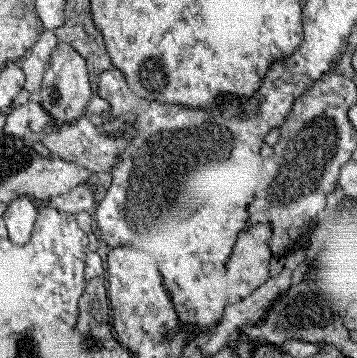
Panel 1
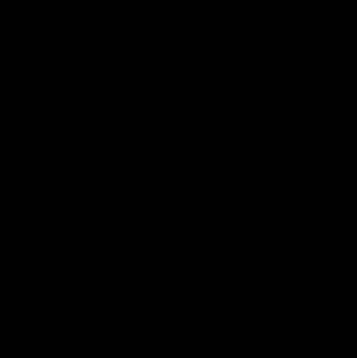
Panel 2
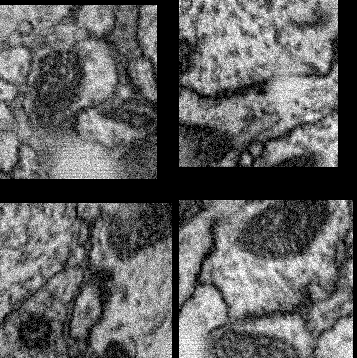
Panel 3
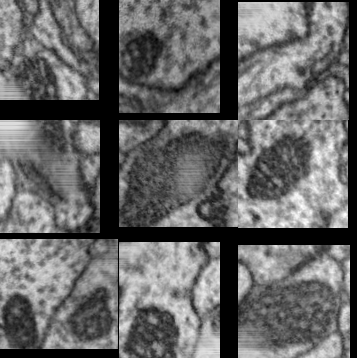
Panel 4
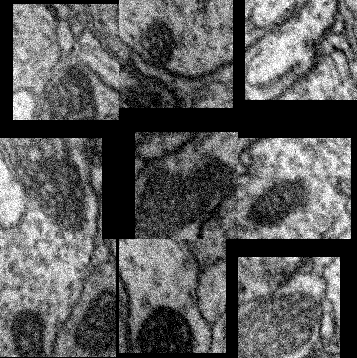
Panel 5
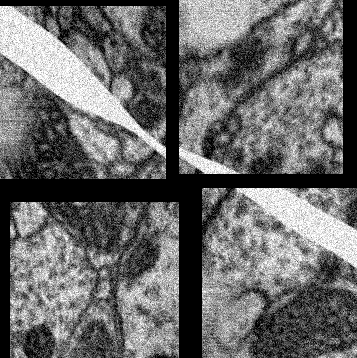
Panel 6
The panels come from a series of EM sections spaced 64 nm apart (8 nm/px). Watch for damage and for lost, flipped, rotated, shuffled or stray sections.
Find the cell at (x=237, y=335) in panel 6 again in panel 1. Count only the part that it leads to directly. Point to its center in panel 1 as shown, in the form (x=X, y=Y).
(x=248, y=268)

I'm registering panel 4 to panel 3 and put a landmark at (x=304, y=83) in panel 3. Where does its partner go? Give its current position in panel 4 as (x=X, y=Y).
(x=284, y=54)

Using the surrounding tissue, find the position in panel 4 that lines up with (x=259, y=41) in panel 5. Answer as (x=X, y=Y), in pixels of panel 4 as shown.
(x=256, y=53)

